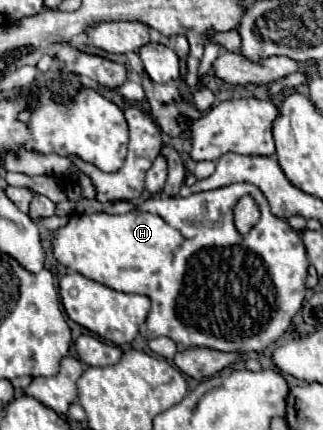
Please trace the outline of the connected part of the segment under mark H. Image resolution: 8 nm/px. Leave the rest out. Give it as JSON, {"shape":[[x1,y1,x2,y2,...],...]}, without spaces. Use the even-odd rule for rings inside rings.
{"shape":[[235,183,185,198,157,195,147,199,141,209,133,209,123,215,71,215,69,223,57,231,57,239,53,241,55,259,67,269,115,291,147,295,151,299,147,337,169,337,175,341,177,351,191,347,243,353,263,351,285,335,307,293,307,253,301,237,289,227,287,221,269,211,267,199,255,185],[243,195,253,195,261,209,259,223,245,237,239,235,233,225,233,205]]}

